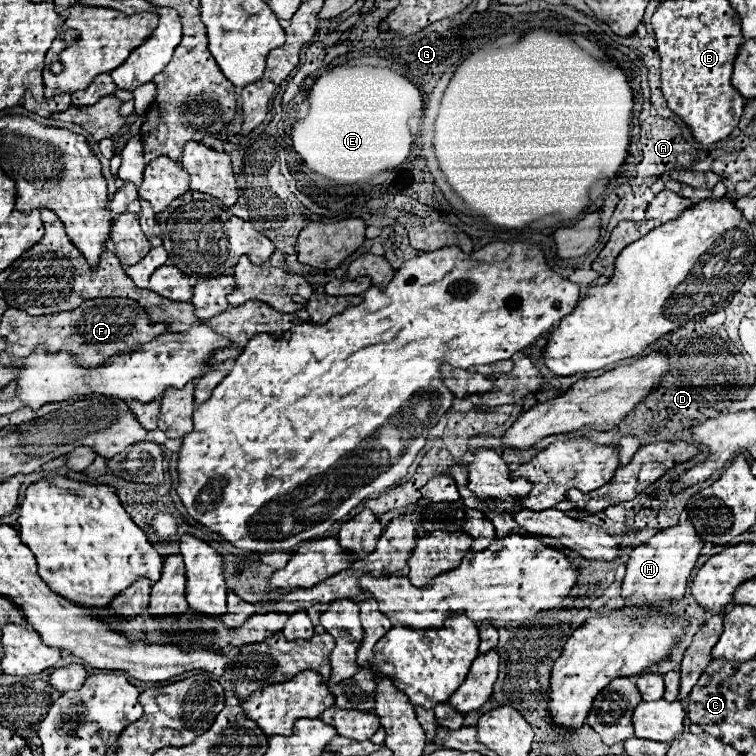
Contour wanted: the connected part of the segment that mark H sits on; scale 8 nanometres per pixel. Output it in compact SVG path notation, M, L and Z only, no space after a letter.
M690 519L674 527L660 529L648 543L634 547L626 563L626 577L622 581L622 597L626 597L626 605L662 605L664 601L682 599L702 547L704 541L694 531Z

